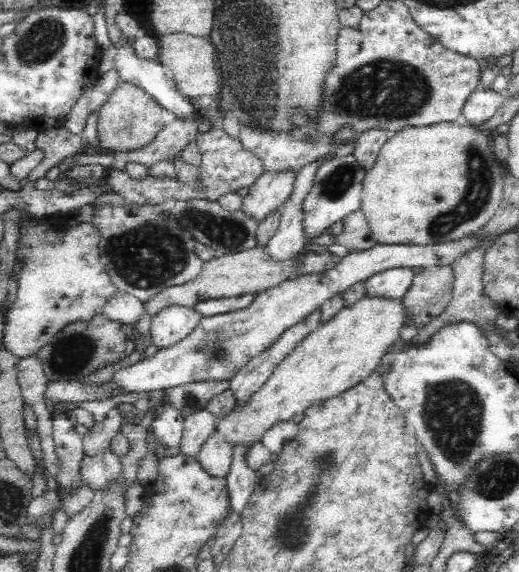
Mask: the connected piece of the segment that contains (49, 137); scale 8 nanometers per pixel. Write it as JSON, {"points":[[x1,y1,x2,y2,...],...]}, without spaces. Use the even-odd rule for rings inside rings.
{"points":[[55,125,51,129,39,131,35,147,45,151,45,159,37,167,33,167,33,171,29,171,23,177,23,181,25,181,23,185,35,183,37,179,45,177,45,173,49,169,57,167,57,163,61,163,65,157,71,157,71,155,97,155,97,153,101,155,99,149,91,147,85,141,85,135,75,135,65,125]]}

